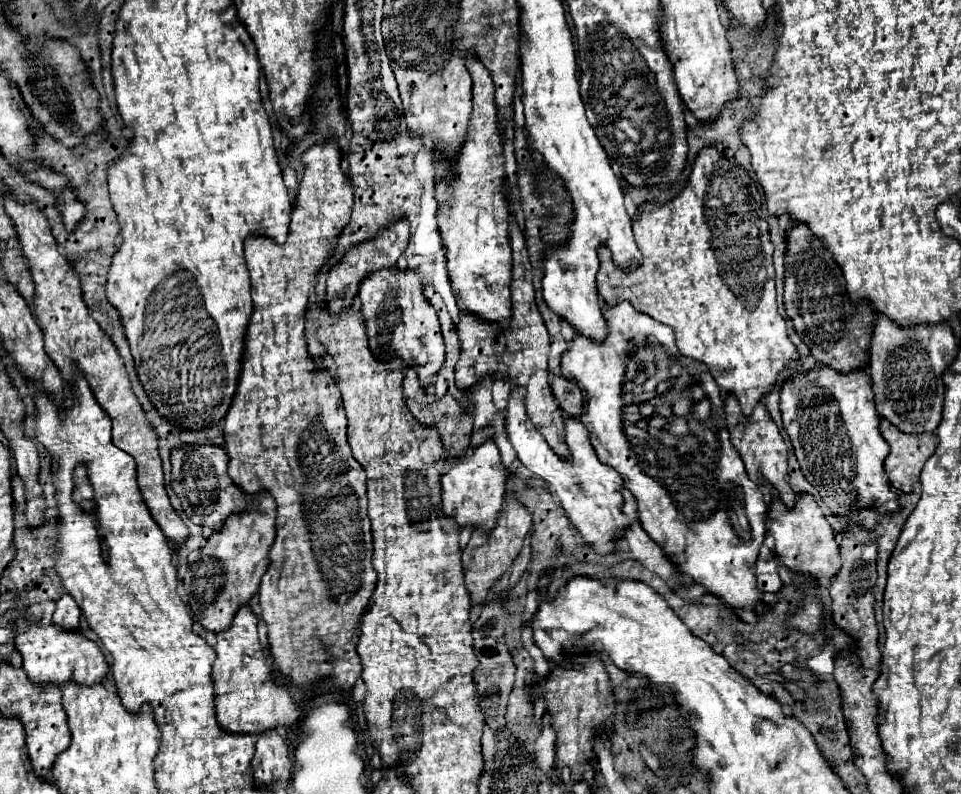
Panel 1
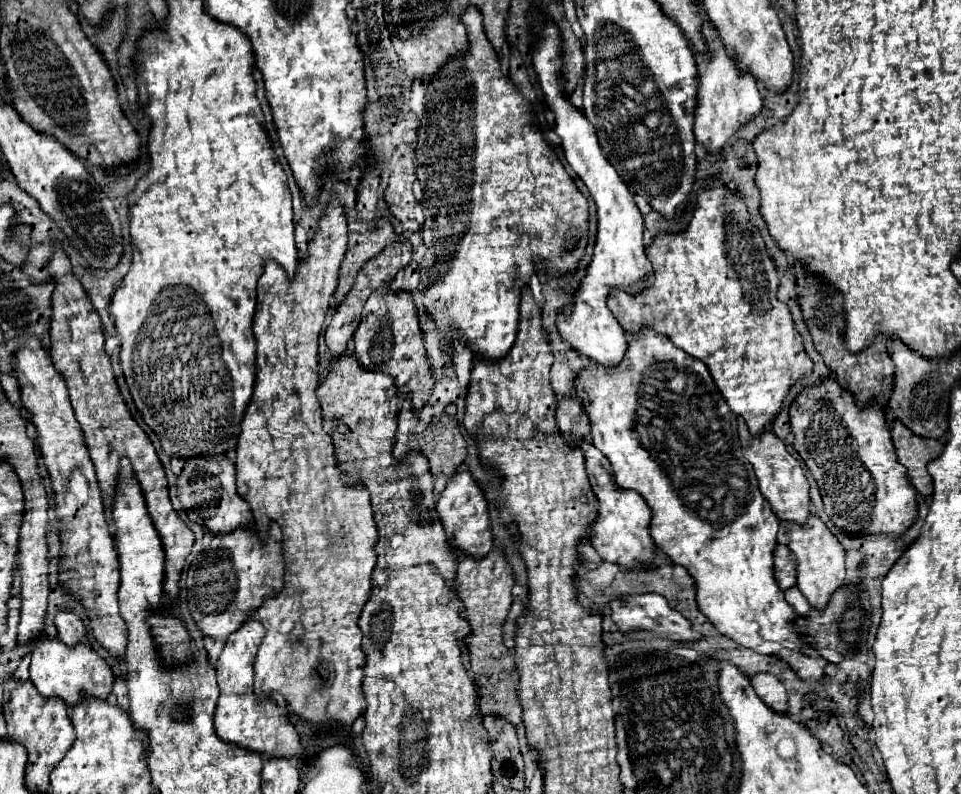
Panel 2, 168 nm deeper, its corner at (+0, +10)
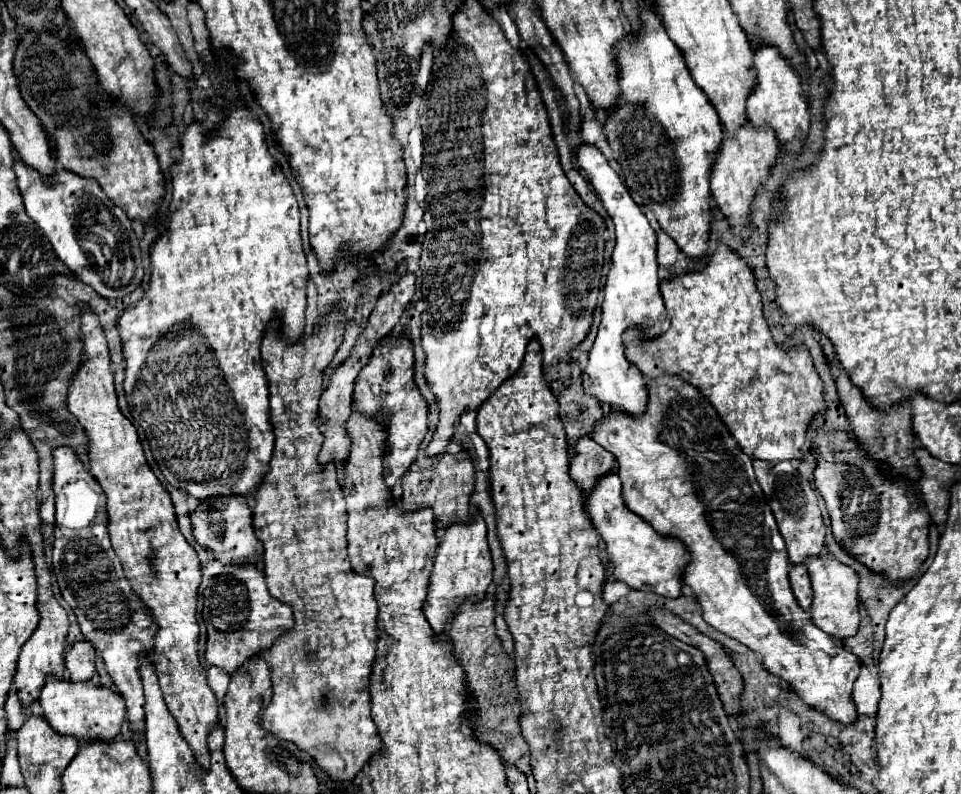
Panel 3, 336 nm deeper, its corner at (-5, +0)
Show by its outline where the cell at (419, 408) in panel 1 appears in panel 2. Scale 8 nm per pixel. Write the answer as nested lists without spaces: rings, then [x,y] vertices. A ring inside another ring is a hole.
[[[405,395],[403,397],[403,403],[401,403],[401,411],[399,411],[397,441],[395,441],[395,447],[393,447],[395,459],[401,459],[411,449],[417,449],[417,451],[423,451],[425,457],[429,459],[429,465],[431,465],[431,473],[433,475],[437,475],[437,473],[447,473],[447,477],[453,475],[453,471],[467,457],[467,443],[465,443],[465,437],[459,431],[459,423],[457,423],[457,417],[453,415],[453,409],[451,407],[453,405],[447,405],[445,407],[445,413],[441,415],[439,421],[435,421],[435,423],[423,423],[419,419],[419,415],[411,407],[411,397]]]

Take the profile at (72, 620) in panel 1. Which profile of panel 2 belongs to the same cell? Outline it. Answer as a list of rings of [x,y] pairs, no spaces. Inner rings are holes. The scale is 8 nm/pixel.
[[[61,609],[55,613],[55,619],[53,619],[55,627],[57,627],[57,633],[59,633],[59,639],[67,645],[73,645],[73,643],[79,643],[85,639],[85,627],[83,627],[83,621],[69,609]]]

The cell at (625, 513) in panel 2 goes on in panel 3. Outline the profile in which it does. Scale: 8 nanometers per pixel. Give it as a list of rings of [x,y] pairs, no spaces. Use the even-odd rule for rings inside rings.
[[[608,473],[598,479],[598,485],[588,495],[588,513],[606,543],[610,561],[614,565],[614,577],[628,583],[638,591],[652,591],[662,597],[682,595],[682,575],[690,563],[690,553],[676,537],[664,537],[656,533],[642,517],[632,513],[622,501],[622,481],[616,473]]]

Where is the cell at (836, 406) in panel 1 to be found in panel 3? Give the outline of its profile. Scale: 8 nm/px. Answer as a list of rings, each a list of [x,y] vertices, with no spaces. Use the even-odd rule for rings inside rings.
[[[816,429],[814,457],[818,459],[814,485],[830,513],[836,543],[872,573],[880,573],[892,583],[916,577],[928,557],[930,515],[924,507],[918,507],[914,491],[902,481],[882,481],[878,469],[858,453],[854,439],[842,431]]]

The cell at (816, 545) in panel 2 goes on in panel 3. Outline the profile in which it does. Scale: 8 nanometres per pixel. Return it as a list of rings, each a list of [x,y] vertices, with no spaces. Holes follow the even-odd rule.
[[[822,553],[820,557],[810,557],[810,561],[806,561],[806,567],[810,573],[812,591],[814,591],[814,601],[810,607],[814,625],[836,639],[848,639],[856,635],[858,623],[860,623],[858,575],[848,565],[842,565],[840,561],[836,561],[830,553]]]

